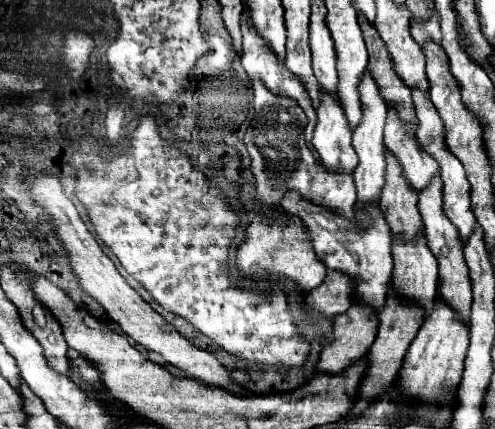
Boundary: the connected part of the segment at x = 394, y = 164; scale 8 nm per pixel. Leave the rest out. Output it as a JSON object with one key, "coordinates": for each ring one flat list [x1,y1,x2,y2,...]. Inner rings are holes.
{"coordinates":[[385,150,385,186,381,190,381,210,391,226,393,238,415,240,415,234,421,230,423,222,419,218,417,200,419,194,403,176,403,166,397,162,393,152]]}

